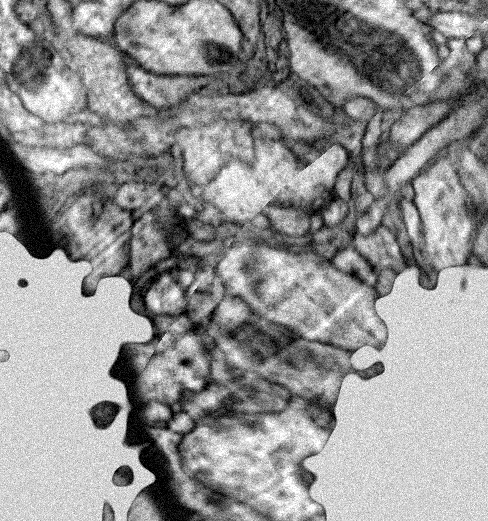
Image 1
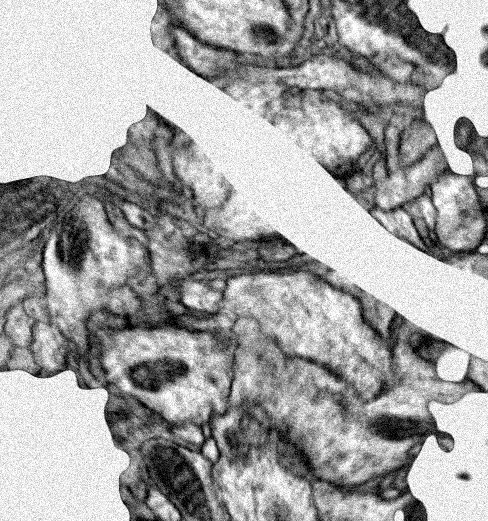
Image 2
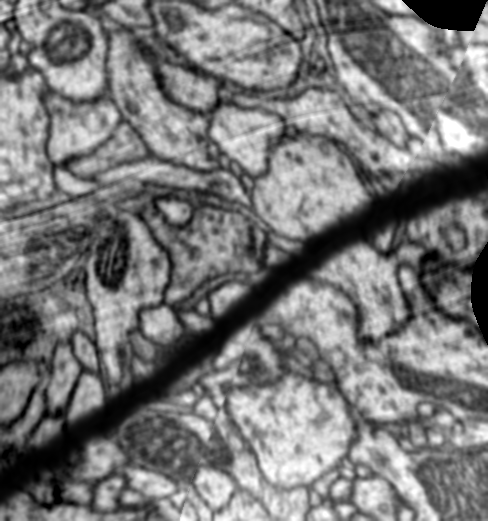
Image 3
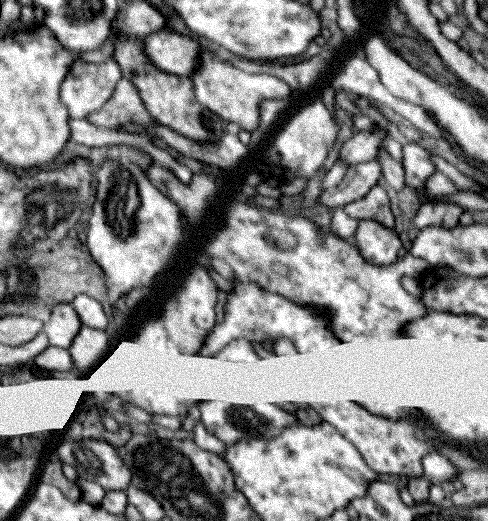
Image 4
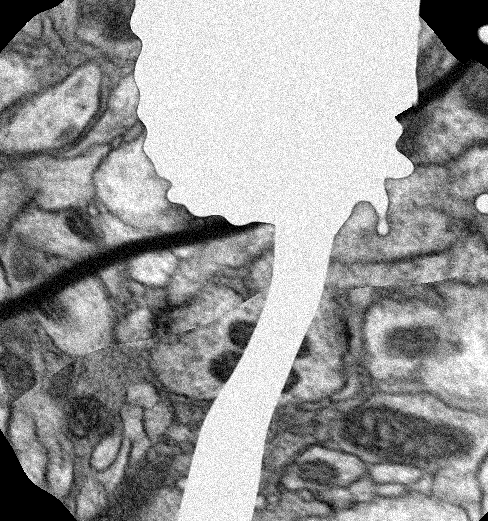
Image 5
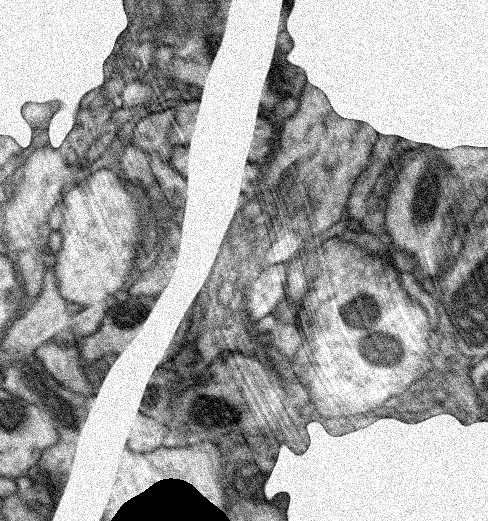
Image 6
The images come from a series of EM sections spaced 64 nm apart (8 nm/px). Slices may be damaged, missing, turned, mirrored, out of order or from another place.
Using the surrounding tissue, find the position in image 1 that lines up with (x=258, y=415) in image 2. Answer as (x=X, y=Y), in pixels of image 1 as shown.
(x=266, y=388)

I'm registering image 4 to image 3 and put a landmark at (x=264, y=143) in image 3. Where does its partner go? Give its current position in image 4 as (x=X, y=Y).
(x=264, y=106)

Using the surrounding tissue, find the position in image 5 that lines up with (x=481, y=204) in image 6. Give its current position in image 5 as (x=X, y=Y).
(x=457, y=395)

